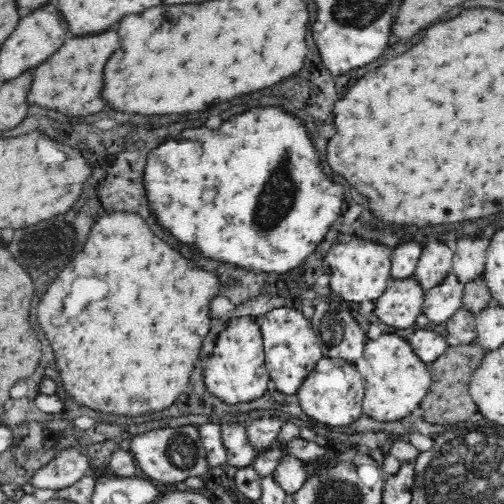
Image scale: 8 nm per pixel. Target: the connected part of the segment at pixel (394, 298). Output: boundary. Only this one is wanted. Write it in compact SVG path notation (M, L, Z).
M414 276L402 279L391 277L386 290L373 302L378 318L394 328L408 328L422 313L425 290Z

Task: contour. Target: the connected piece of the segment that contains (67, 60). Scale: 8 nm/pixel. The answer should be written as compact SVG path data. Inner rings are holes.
M114 28L96 34L96 36L82 36L66 40L58 52L54 52L46 62L42 62L33 70L33 82L30 87L28 102L36 106L56 108L68 116L82 116L94 114L104 108L104 100L100 92L104 88L104 66L114 50L120 48L120 36Z

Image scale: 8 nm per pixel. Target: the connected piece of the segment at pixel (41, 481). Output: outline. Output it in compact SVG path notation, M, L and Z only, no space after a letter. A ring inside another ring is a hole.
M78 445L62 448L48 464L40 467L33 474L30 480L32 486L62 490L76 484L86 474L92 474L91 458L80 449Z

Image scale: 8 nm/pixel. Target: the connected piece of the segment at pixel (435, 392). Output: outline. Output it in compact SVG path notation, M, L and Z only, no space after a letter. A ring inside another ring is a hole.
M475 340L468 344L450 345L442 352L442 356L438 356L434 362L427 364L432 375L432 382L429 391L422 398L421 407L424 410L423 416L428 422L454 424L458 420L468 420L474 412L478 412L476 404L472 402L468 394L468 378L476 372L485 354L486 350ZM456 384L458 384L458 390L456 390Z

